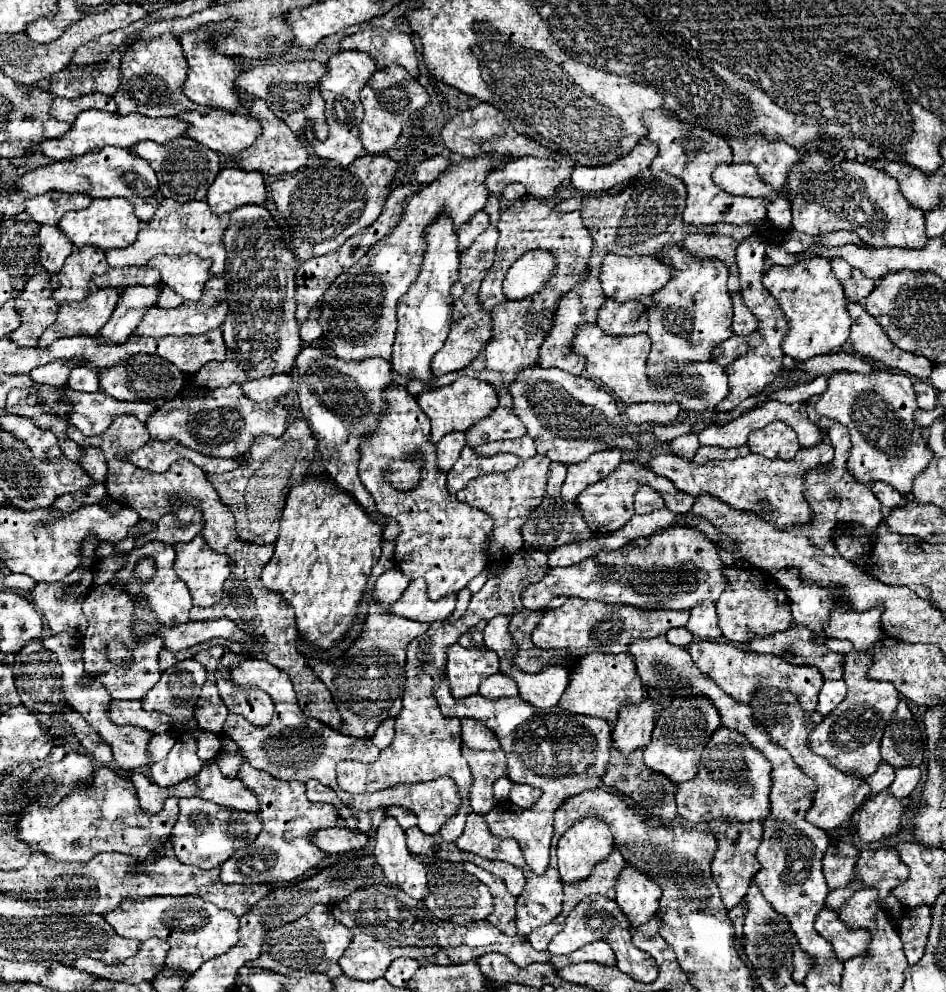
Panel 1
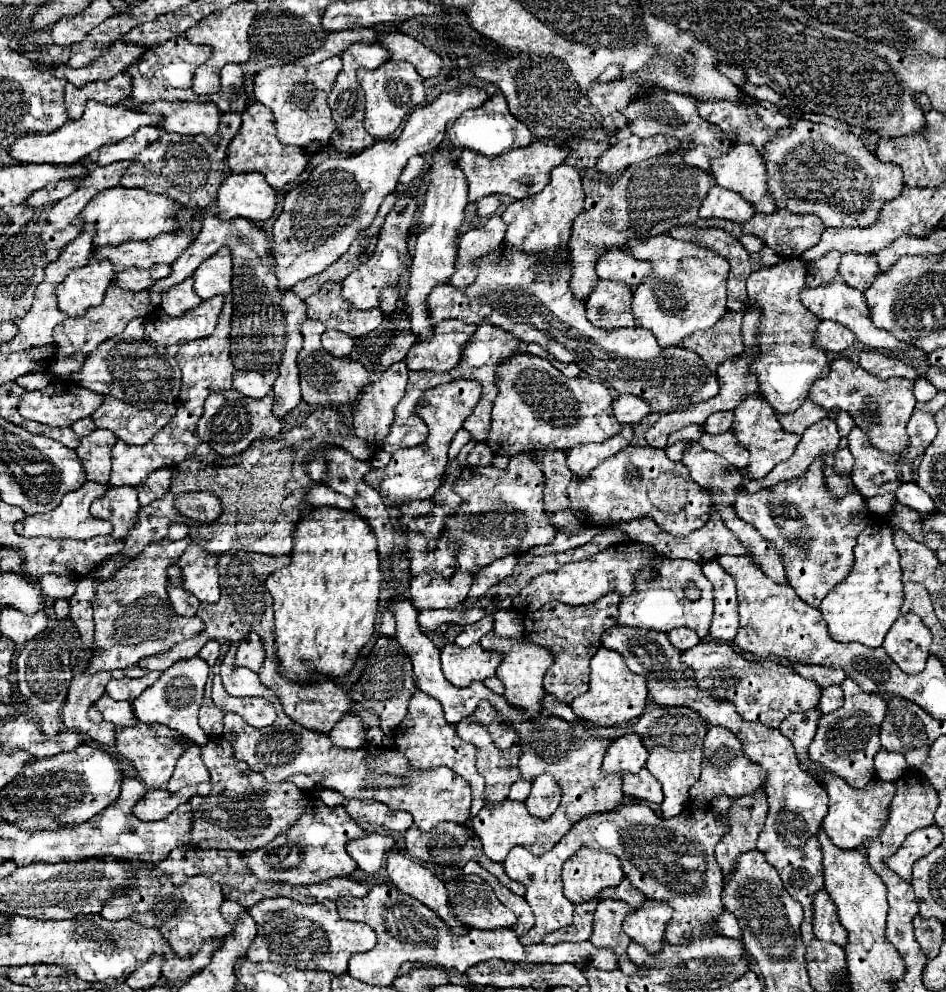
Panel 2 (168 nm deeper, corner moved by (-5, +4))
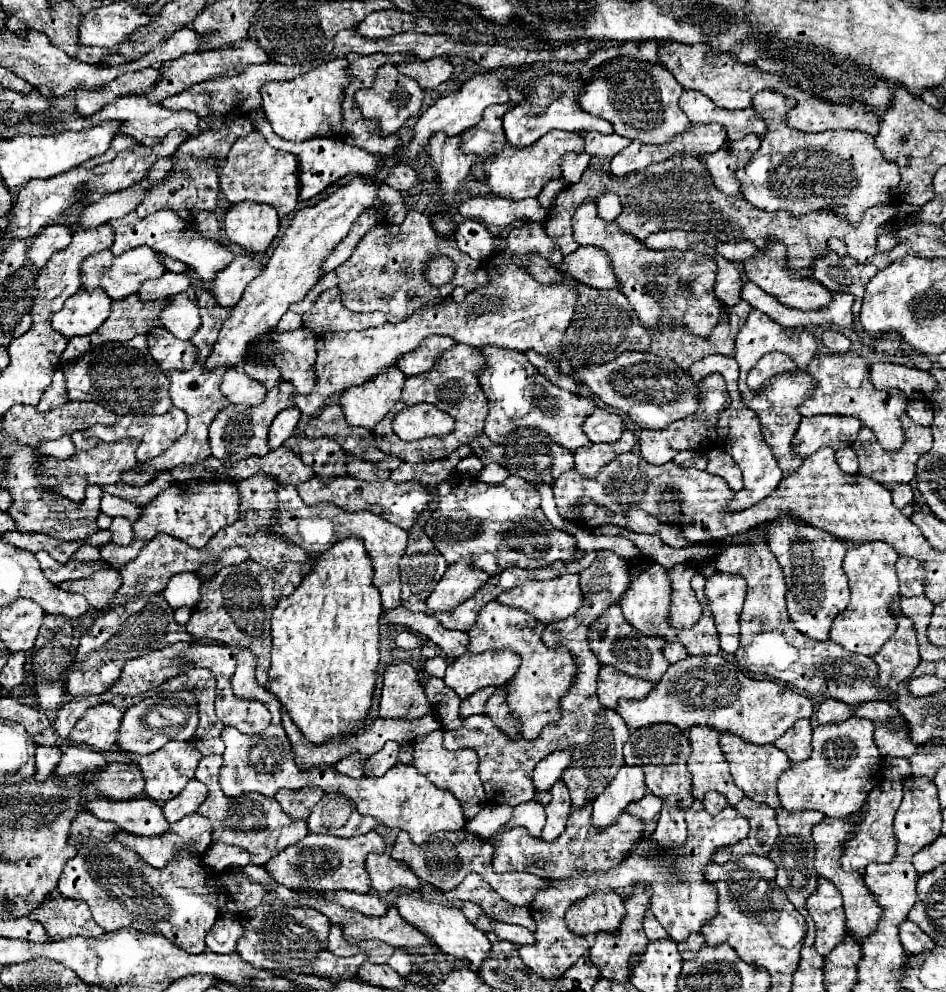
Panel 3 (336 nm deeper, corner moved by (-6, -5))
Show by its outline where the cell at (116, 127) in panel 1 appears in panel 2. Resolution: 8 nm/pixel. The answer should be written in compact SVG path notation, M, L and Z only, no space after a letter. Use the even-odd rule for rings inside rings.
M87 103L85 113L81 119L69 119L63 127L59 127L53 133L33 133L33 135L23 135L19 137L15 143L9 145L9 155L11 159L19 161L19 163L53 163L53 165L71 165L81 161L83 157L87 157L89 153L93 153L95 149L121 141L129 135L133 135L133 131L137 131L137 127L143 125L157 125L161 121L161 117L157 115L149 115L149 113L141 113L141 111L131 111L125 107L105 107L105 105L97 105L97 103Z

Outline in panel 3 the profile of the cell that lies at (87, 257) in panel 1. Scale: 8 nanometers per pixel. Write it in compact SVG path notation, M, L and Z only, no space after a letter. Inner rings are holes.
M102 288L78 290L70 296L62 310L52 316L52 326L66 338L92 334L110 316L110 298Z

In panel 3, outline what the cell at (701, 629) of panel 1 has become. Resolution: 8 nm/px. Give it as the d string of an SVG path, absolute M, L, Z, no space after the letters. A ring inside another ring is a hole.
M714 572L706 578L706 596L720 634L720 648L726 654L738 650L738 616L746 594L746 582L740 576Z

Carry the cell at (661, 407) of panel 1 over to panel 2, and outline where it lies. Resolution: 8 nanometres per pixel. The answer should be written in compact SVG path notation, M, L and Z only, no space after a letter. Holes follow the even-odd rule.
M619 395L613 401L613 417L621 425L637 423L647 415L649 415L649 405L643 399L637 399L635 395Z

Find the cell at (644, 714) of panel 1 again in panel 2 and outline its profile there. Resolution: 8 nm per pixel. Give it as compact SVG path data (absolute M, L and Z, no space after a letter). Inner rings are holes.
M633 733L625 735L617 741L613 741L605 753L603 759L603 775L623 775L623 773L633 773L637 775L641 771L641 767L647 761L647 749L641 743L641 739L637 739Z

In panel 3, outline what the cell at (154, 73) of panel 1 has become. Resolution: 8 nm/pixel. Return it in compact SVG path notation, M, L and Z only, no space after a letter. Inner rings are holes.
M244 40L240 44L234 44L234 46L228 46L228 48L218 48L218 50L208 50L208 52L192 52L192 54L186 54L186 56L180 56L178 60L172 60L170 64L162 64L162 80L158 80L158 84L152 88L148 96L150 104L160 104L162 100L178 94L178 92L184 92L186 88L194 86L194 84L200 84L200 82L206 82L214 76L222 76L222 72L238 72L246 66L252 66L252 64L264 64L268 62L268 56L266 52L252 40Z

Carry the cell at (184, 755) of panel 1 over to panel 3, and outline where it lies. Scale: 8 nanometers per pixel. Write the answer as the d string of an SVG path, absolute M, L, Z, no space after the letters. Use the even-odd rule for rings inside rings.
M192 778L186 788L174 796L174 800L168 800L164 804L164 814L166 814L166 820L168 822L176 822L180 820L182 816L198 810L198 806L204 802L204 798L208 796L206 792L206 784L202 784L200 780Z

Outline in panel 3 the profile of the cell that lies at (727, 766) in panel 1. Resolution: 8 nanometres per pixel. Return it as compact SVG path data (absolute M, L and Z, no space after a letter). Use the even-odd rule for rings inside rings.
M708 726L690 728L692 754L688 758L688 770L692 772L692 796L704 800L706 792L716 790L728 798L728 804L738 804L744 792L732 782L724 752L720 748L720 734Z

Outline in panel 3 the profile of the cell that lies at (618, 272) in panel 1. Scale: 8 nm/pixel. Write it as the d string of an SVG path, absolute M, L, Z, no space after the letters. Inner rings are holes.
M580 246L576 252L566 256L560 268L590 288L618 288L614 266L610 264L608 254L600 248Z

